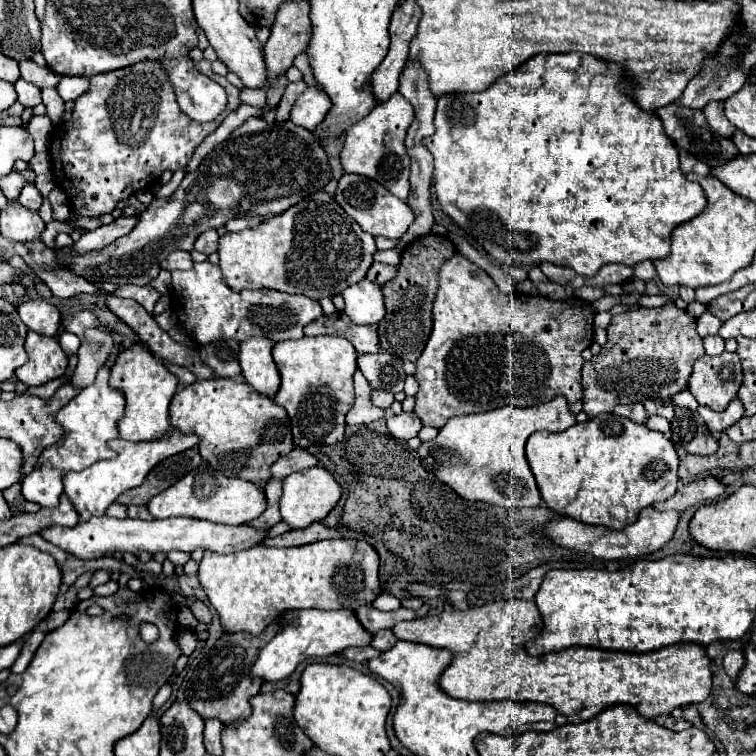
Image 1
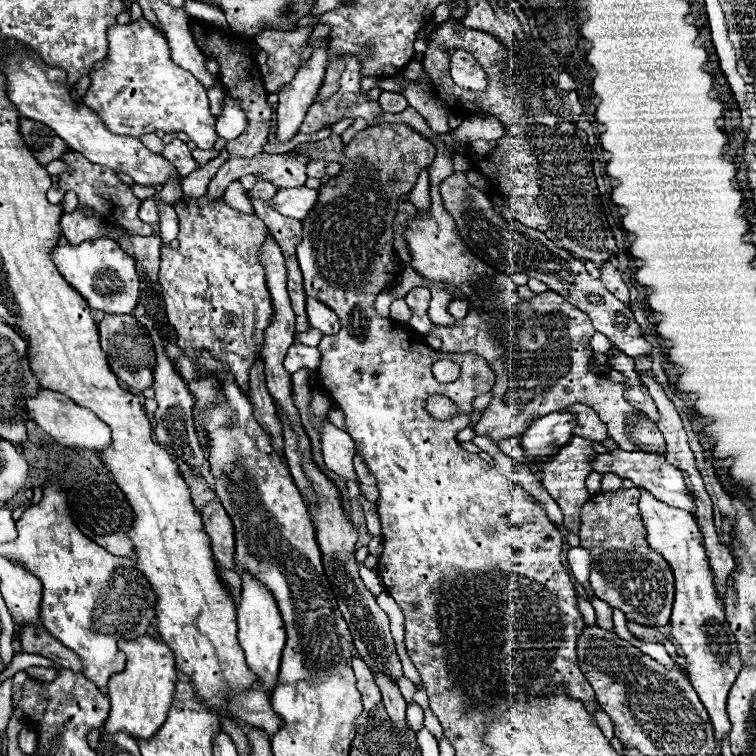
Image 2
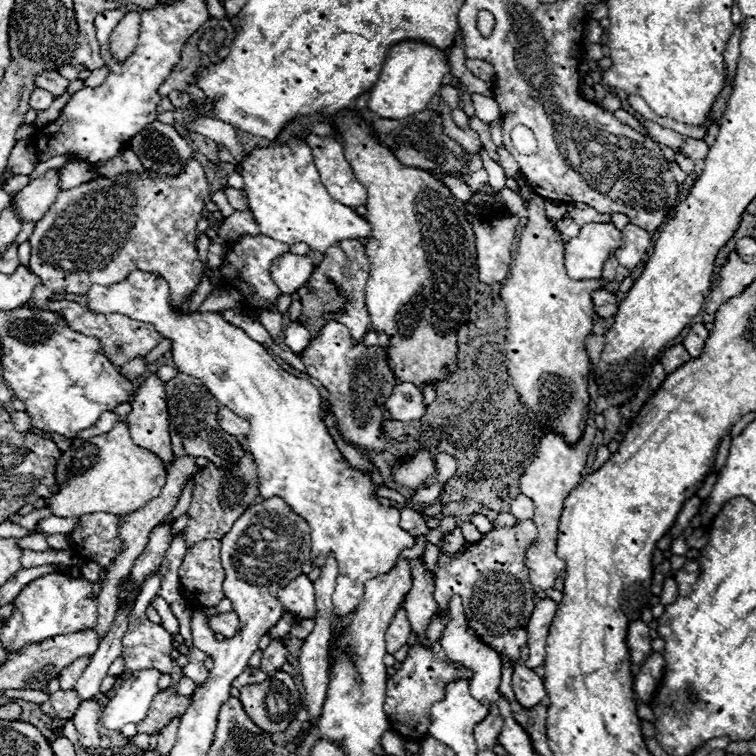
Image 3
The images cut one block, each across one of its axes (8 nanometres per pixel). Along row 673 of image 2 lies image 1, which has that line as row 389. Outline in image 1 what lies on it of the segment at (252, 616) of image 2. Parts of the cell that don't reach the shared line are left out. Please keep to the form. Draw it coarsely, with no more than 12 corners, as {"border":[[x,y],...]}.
{"border":[[272,340],[240,344],[244,380],[274,398],[280,386]]}

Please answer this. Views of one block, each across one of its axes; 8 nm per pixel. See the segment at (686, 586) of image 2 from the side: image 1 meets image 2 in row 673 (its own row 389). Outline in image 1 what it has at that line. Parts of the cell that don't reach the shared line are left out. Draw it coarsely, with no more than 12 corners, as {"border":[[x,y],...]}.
{"border":[[738,354],[698,358],[688,390],[724,412],[742,386]]}

